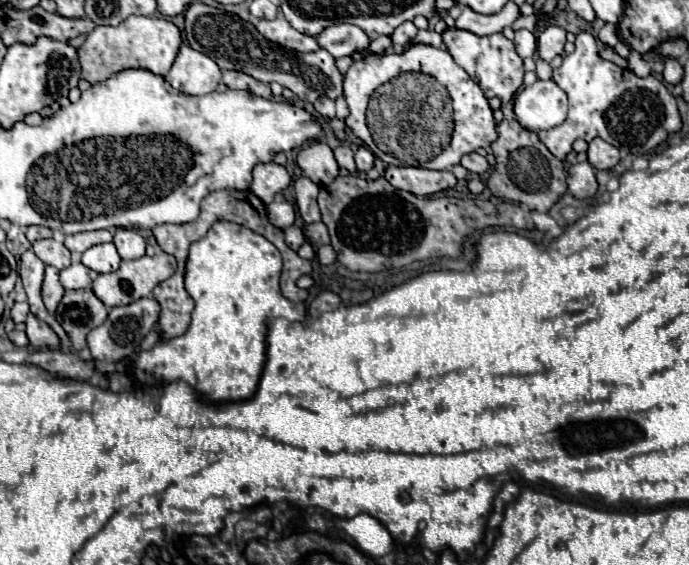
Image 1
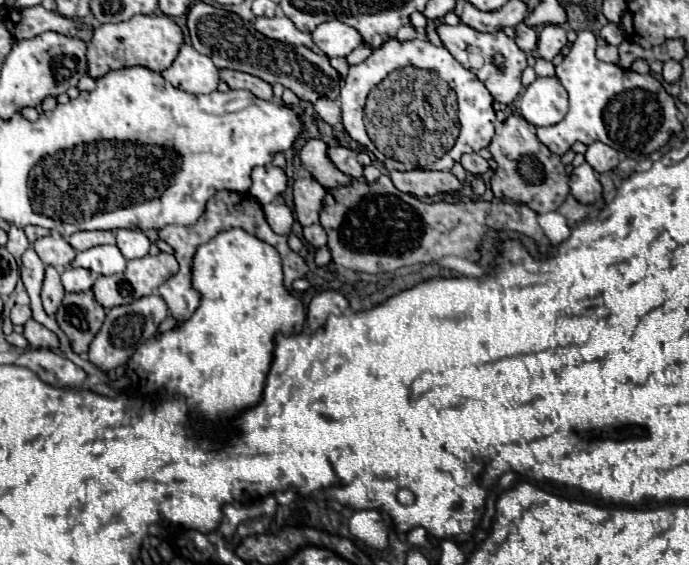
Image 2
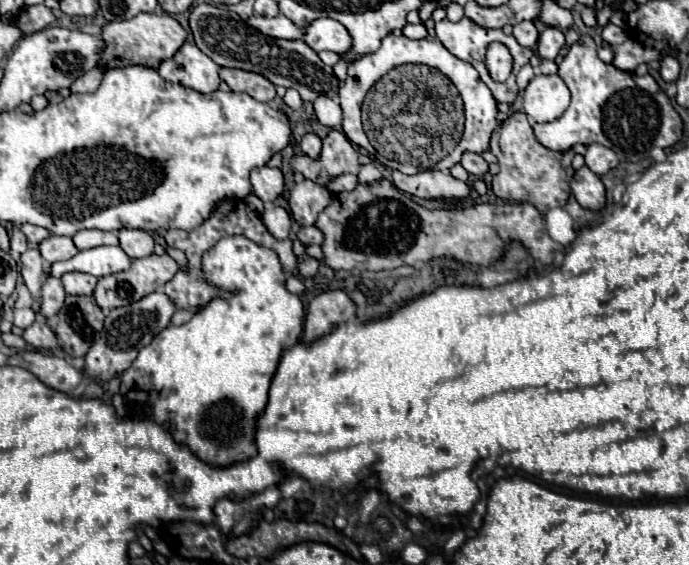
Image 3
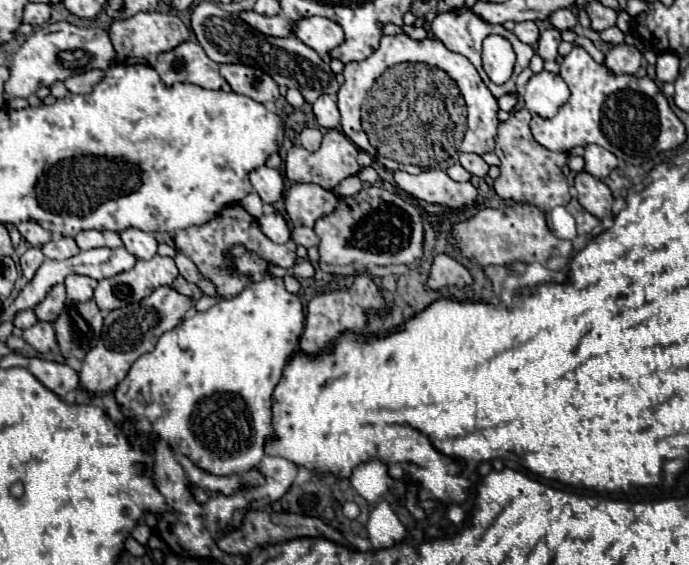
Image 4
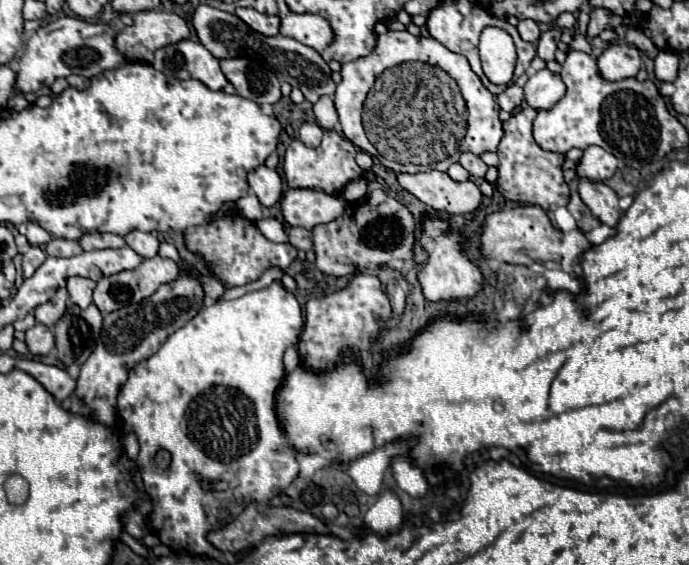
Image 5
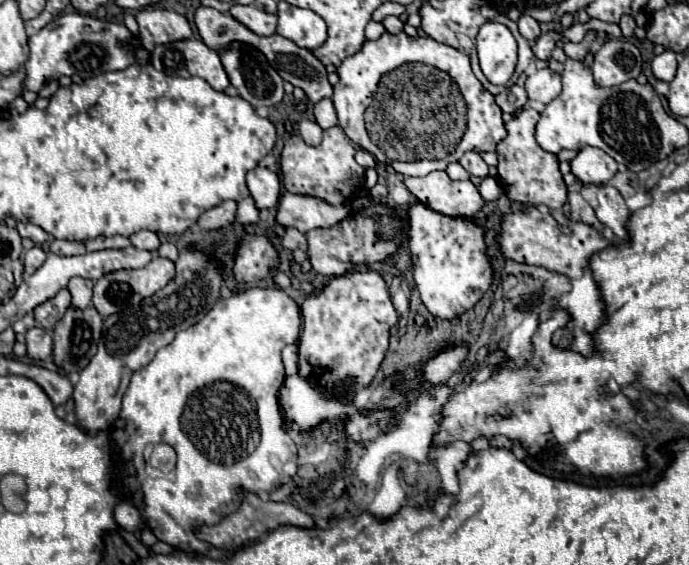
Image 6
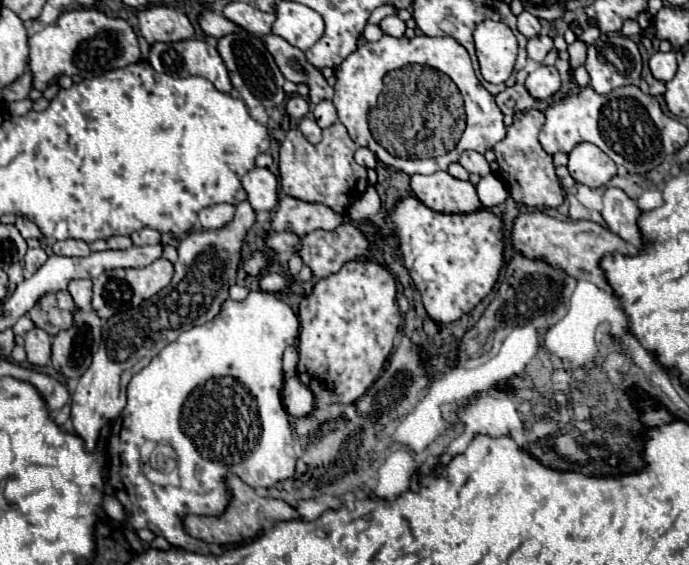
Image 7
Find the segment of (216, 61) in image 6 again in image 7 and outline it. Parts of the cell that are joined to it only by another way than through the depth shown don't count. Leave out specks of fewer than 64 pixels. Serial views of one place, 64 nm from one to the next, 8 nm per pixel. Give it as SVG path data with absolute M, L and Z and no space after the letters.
M190 38L190 40L182 40L182 42L170 42L170 44L154 44L150 48L150 64L156 68L156 72L168 72L170 76L202 76L206 80L210 80L214 84L216 90L220 92L230 92L232 84L228 78L228 70L216 50L214 44L204 44L206 40L198 40L198 38Z

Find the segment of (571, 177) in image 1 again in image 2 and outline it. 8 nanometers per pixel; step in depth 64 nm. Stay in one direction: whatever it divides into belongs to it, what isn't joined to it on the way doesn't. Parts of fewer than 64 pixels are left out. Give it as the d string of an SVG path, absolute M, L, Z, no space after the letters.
M584 162L582 166L572 170L570 192L582 204L592 204L602 196L602 186L598 182L598 174L594 172L594 168L588 162Z

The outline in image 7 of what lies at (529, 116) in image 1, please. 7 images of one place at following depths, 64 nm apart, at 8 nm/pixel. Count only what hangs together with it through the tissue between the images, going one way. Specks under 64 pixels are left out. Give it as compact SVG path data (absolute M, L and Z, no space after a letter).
M540 66L538 70L528 74L524 86L536 100L548 100L560 90L562 82L560 82L560 74L554 66Z

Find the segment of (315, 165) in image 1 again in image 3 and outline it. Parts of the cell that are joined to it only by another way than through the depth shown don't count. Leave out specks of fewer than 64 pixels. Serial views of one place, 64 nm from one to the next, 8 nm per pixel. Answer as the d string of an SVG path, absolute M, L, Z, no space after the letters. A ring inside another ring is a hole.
M306 134L300 142L300 150L310 158L318 158L322 150L322 140L316 134ZM340 174L340 176L332 178L332 180L326 184L326 188L328 188L332 194L336 194L336 192L350 192L352 188L356 188L356 184L358 184L358 178L356 178L356 176L352 176L352 174Z

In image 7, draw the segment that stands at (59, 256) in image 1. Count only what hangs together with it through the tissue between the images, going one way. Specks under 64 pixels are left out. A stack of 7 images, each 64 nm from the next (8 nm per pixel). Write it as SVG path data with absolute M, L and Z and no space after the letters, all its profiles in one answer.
M64 240L64 242L54 242L52 246L54 254L58 256L88 256L90 248L84 240Z

